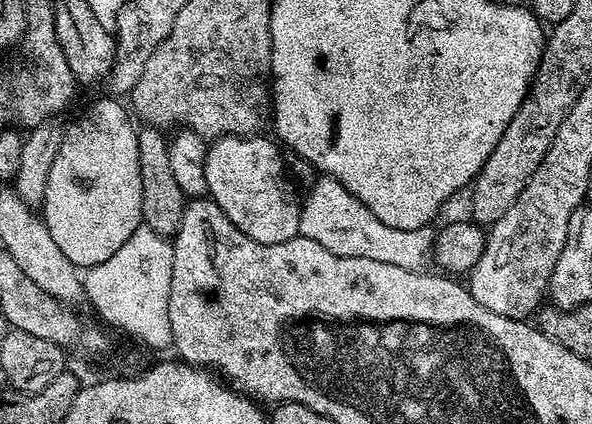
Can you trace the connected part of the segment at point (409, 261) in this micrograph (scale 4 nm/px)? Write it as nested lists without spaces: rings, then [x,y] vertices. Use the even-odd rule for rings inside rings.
[[[322,175],[309,186],[310,193],[301,202],[299,234],[328,247],[332,255],[344,255],[356,259],[377,259],[379,263],[392,263],[392,267],[404,267],[415,271],[421,270],[425,261],[429,262],[434,248],[434,233],[429,228],[397,229],[380,223],[348,187],[336,179]]]

